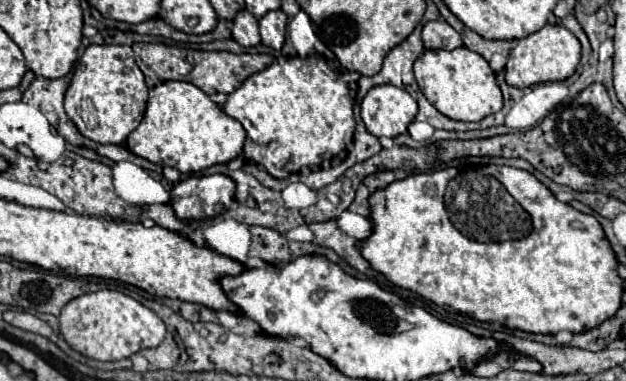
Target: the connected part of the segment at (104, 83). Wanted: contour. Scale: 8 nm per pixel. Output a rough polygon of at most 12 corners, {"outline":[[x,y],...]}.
{"outline":[[89,45],[65,93],[81,135],[119,145],[147,85],[127,45]]}

